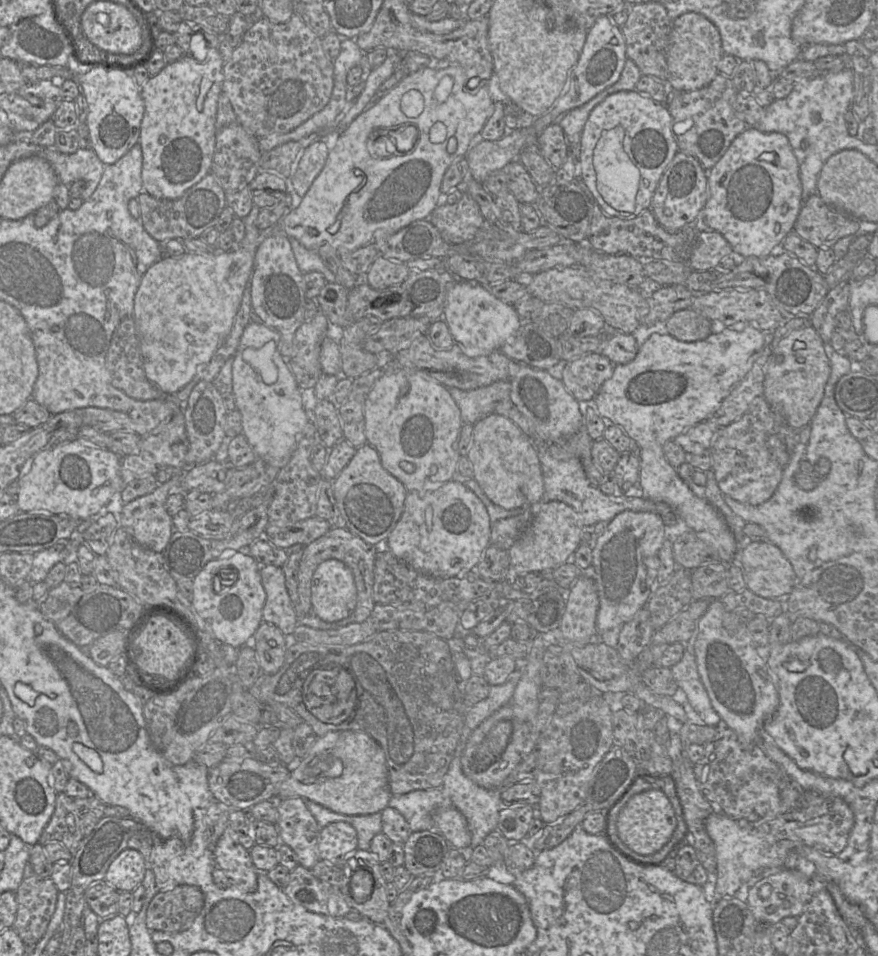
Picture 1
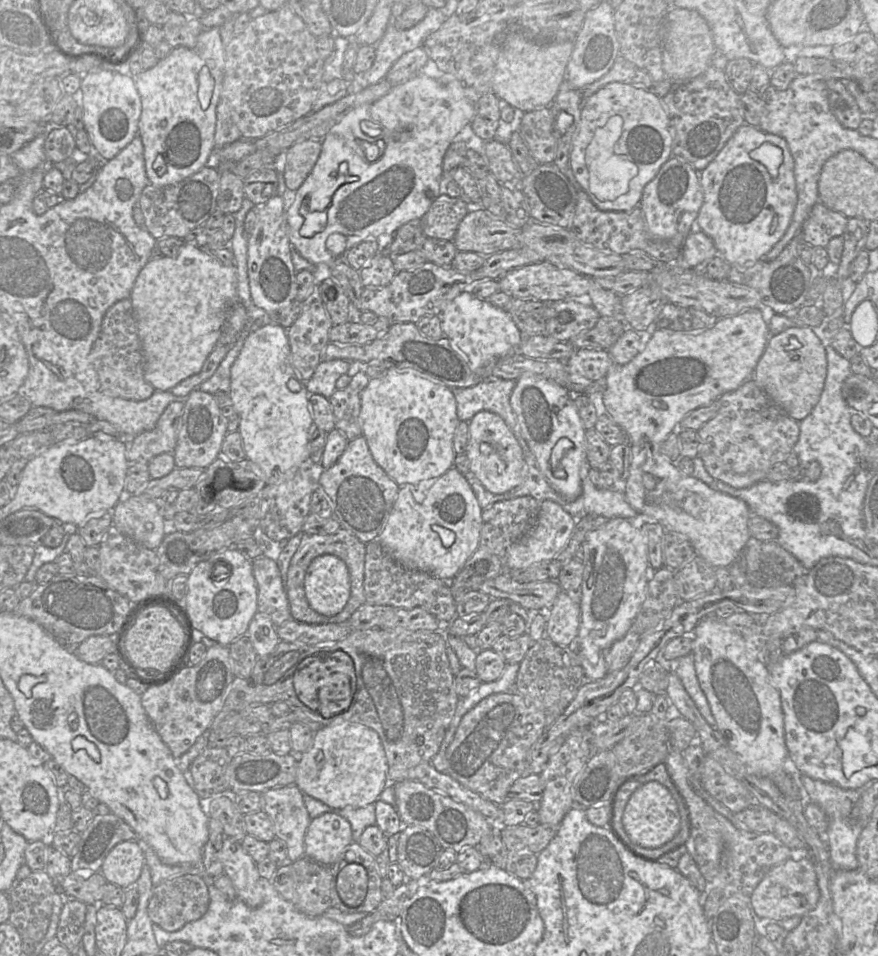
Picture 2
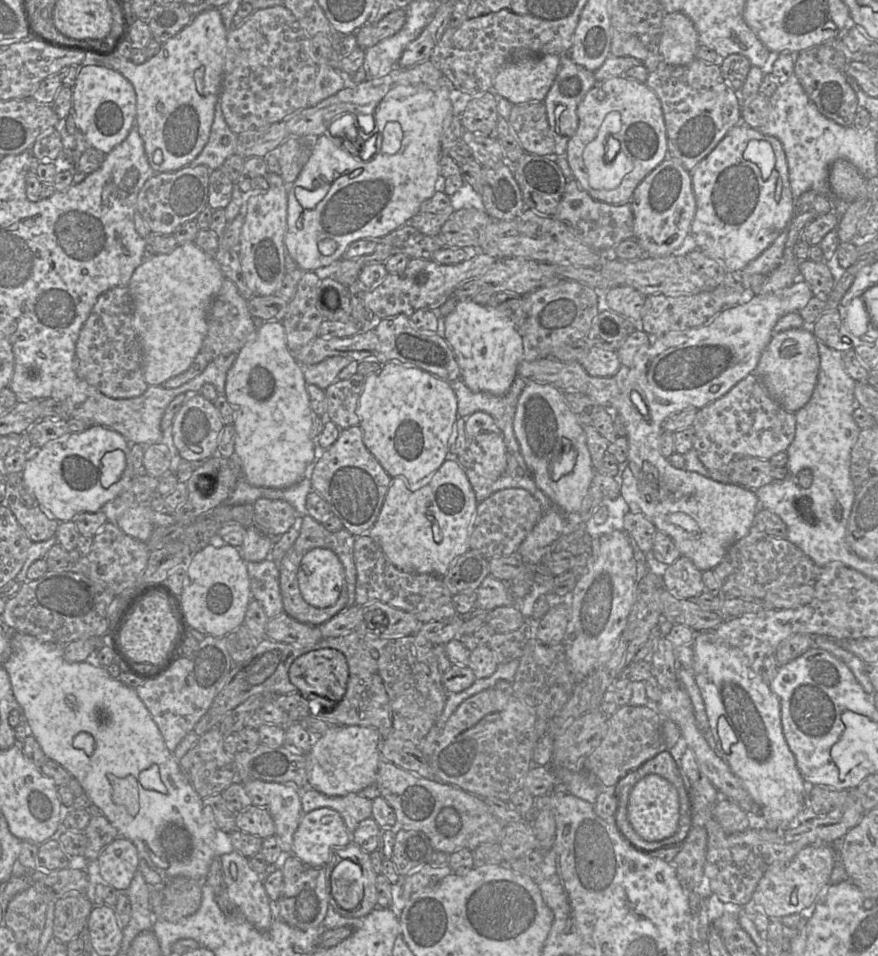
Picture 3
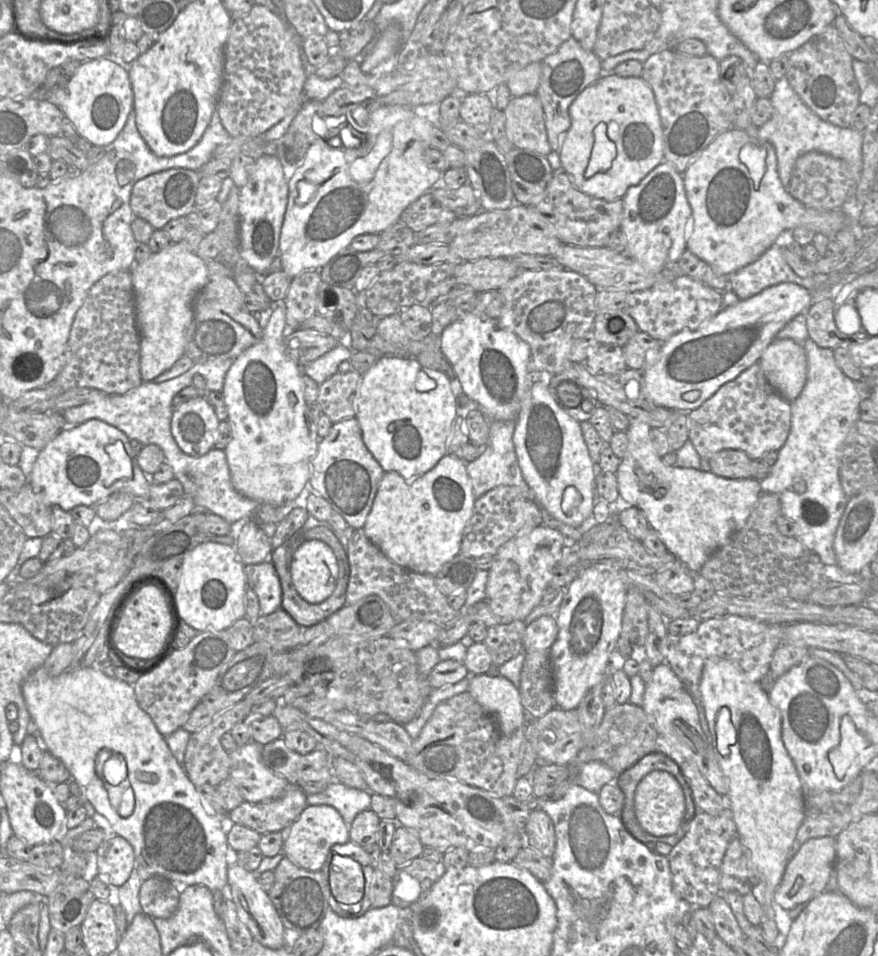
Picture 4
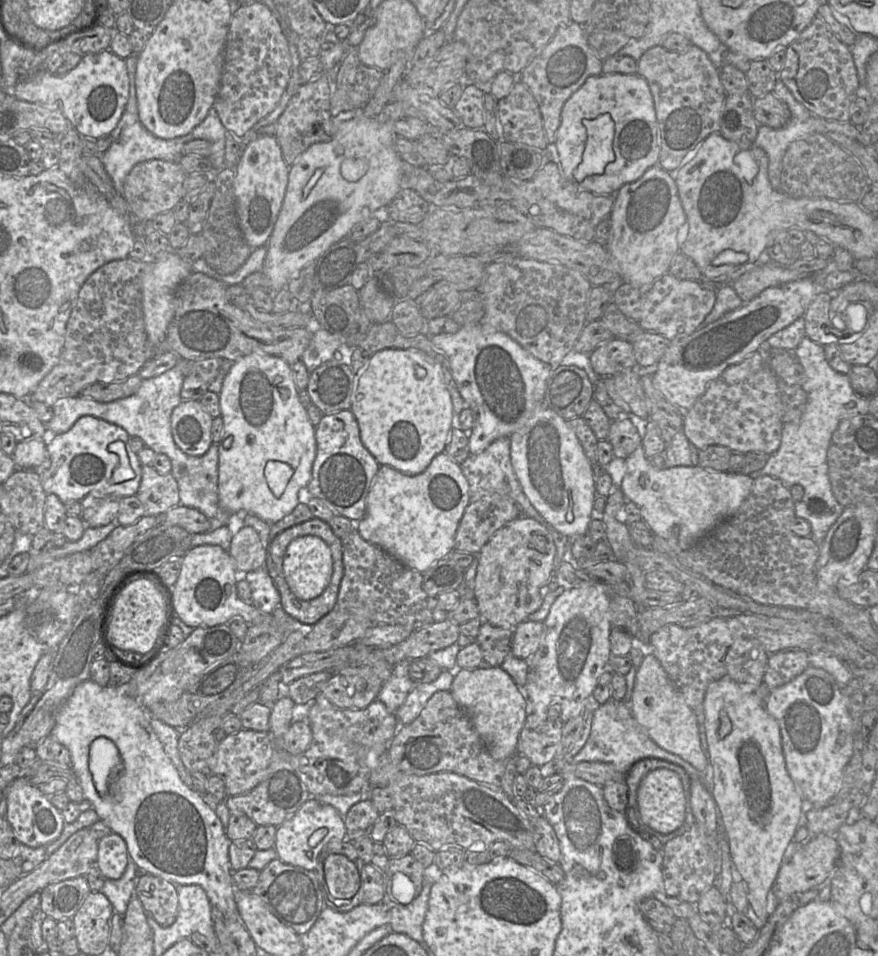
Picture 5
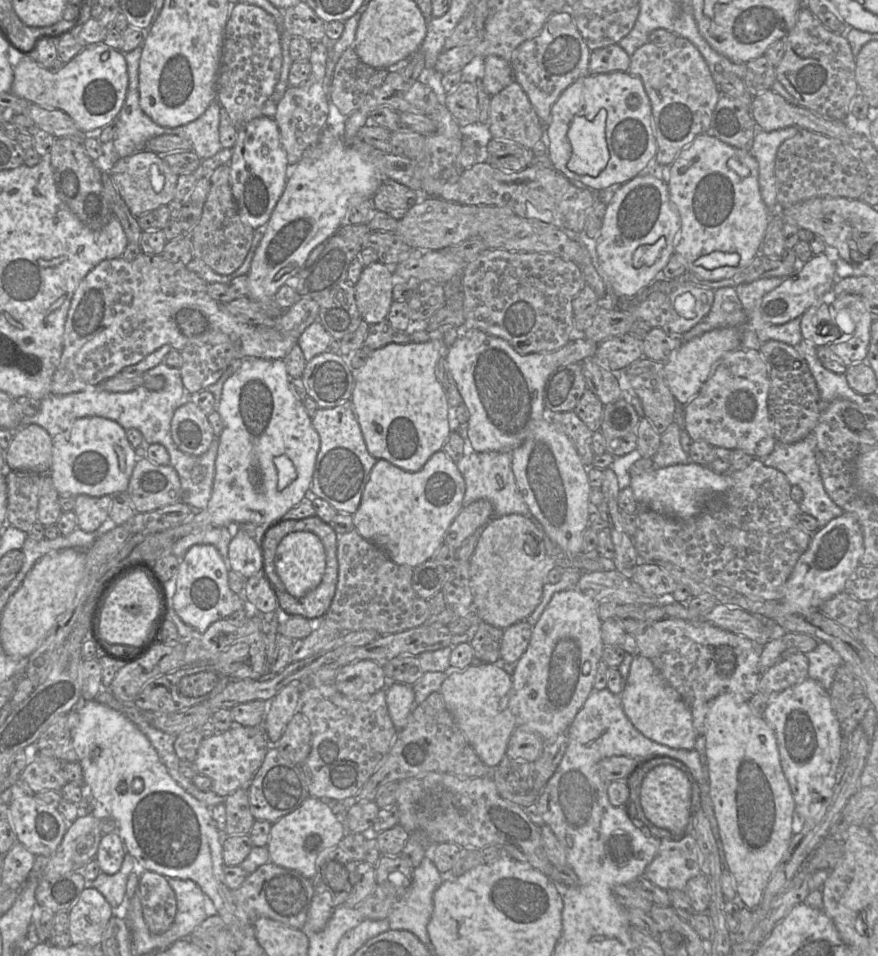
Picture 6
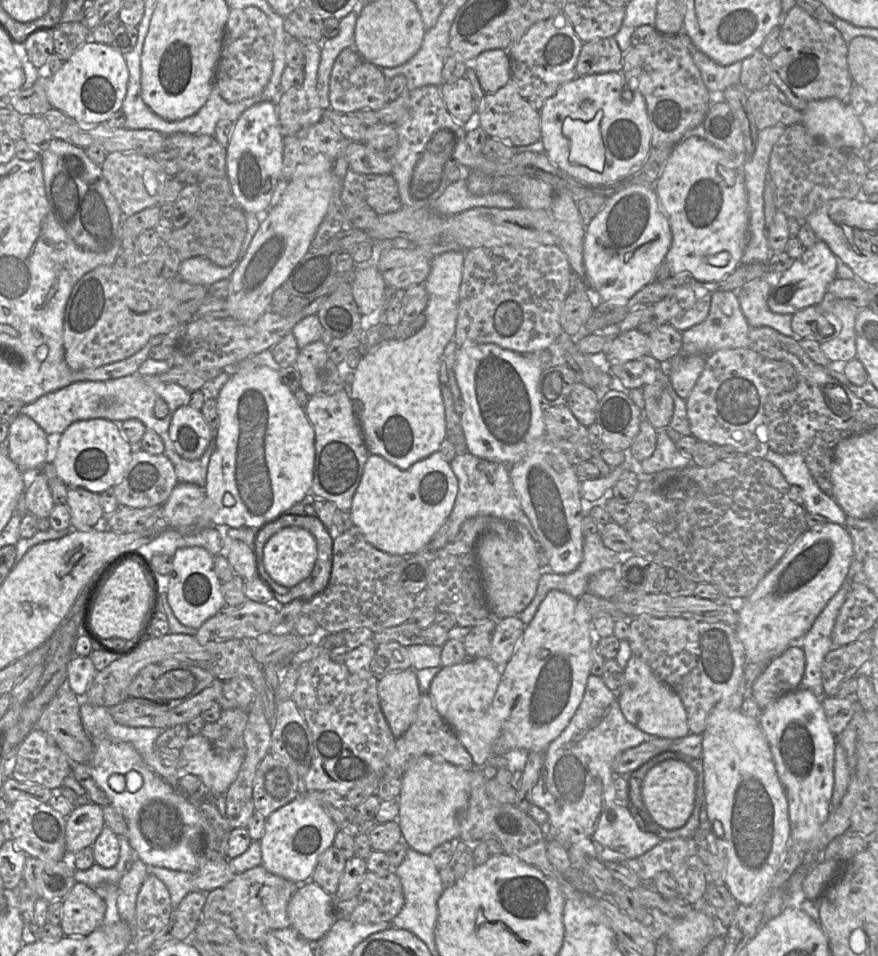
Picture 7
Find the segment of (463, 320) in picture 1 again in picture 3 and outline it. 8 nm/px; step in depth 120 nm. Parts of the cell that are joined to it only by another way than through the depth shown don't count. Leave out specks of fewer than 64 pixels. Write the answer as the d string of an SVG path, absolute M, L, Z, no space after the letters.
M460 300L455 309L444 318L444 338L453 350L460 369L460 379L470 390L498 396L508 392L518 375L518 365L524 360L524 350L522 336L506 315L491 306Z

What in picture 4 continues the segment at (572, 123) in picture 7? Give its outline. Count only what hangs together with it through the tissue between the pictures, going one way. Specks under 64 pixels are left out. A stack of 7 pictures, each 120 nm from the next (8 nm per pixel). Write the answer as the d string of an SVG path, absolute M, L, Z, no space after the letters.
M600 122L593 130L594 145L585 171L585 177L590 178L598 172L607 171L616 157L615 143L607 136L607 124Z

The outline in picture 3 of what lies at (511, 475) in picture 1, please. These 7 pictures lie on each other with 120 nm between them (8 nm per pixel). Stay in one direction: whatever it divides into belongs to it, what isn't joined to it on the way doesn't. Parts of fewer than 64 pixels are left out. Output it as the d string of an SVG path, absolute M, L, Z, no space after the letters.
M477 411L465 420L466 447L477 471L490 479L497 479L507 467L506 445L493 417Z

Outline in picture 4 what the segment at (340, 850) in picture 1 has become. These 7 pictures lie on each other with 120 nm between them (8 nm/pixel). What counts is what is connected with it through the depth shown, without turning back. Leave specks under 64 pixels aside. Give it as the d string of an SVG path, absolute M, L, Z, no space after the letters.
M308 805L292 823L290 828L283 830L285 840L282 853L294 864L310 870L322 869L326 857L335 844L345 844L350 841L349 828L340 813L329 805Z

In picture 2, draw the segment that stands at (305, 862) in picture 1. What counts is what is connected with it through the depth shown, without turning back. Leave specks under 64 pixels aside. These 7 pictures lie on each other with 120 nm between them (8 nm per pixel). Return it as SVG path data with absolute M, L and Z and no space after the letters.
M295 784L267 790L261 793L261 805L273 823L275 838L286 844L289 862L305 856L304 838L311 818L302 791Z

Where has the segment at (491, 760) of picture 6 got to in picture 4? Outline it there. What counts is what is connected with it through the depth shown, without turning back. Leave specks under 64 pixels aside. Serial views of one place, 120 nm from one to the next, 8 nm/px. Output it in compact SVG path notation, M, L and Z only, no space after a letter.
M470 675L467 692L491 715L500 733L512 735L529 718L521 704L519 690L501 675Z

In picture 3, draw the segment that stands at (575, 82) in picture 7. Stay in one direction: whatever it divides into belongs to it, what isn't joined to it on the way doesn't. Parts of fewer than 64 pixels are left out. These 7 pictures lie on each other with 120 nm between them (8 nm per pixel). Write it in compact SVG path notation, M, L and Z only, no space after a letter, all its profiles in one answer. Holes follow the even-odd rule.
M621 75L600 81L598 83L596 82L596 84L586 93L582 101L579 103L576 112L578 117L578 128L575 134L568 141L567 150L565 153L567 163L572 171L574 180L578 183L579 187L586 193L588 193L588 195L594 200L607 203L610 205L622 205L630 203L633 192L636 189L636 187L652 170L654 170L668 157L667 133L660 100L658 99L655 92L652 89L650 89L645 83L639 82L634 79L629 79ZM615 134L617 134L617 141L620 144L620 151L618 152L613 161L606 162L604 159L606 140L610 136L614 137Z

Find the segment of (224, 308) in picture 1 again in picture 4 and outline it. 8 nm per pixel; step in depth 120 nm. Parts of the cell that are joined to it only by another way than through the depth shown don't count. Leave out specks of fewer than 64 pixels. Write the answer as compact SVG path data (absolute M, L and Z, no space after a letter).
M170 243L158 253L151 253L142 263L131 268L135 295L136 325L140 342L140 374L143 381L153 379L169 370L185 354L186 333L193 318L193 304L207 284L209 271L206 262L183 243Z

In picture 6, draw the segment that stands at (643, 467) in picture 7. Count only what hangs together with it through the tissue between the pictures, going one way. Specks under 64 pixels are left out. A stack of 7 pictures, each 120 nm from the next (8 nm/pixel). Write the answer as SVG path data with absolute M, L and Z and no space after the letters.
M673 422L666 431L661 434L660 447L652 457L654 469L690 462L688 455L682 449L680 433L680 426Z

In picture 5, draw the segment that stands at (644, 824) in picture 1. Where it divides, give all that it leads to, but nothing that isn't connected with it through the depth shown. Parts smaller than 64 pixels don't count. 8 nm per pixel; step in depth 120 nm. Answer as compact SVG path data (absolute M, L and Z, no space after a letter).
M669 769L650 771L637 791L640 821L662 834L682 827L686 818L686 798L679 775Z

